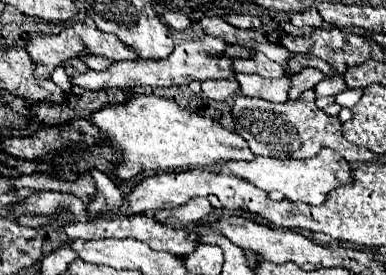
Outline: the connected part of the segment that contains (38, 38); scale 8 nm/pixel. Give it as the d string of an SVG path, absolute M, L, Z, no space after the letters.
M63 29L59 35L33 35L27 45L27 53L35 63L35 77L49 79L55 67L81 55L91 55L81 37L71 29Z

